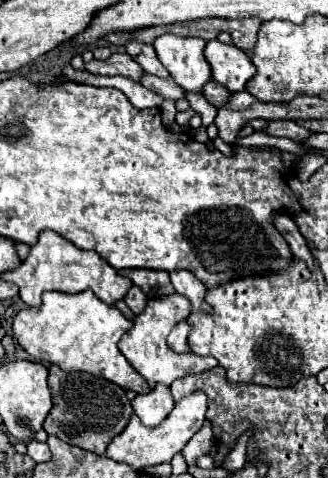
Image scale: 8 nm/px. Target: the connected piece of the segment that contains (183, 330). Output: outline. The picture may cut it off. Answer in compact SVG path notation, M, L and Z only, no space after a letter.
M185 320L179 322L179 326L175 326L167 338L169 348L175 352L189 352L189 346L187 346L189 332L191 332L191 324L187 324Z

